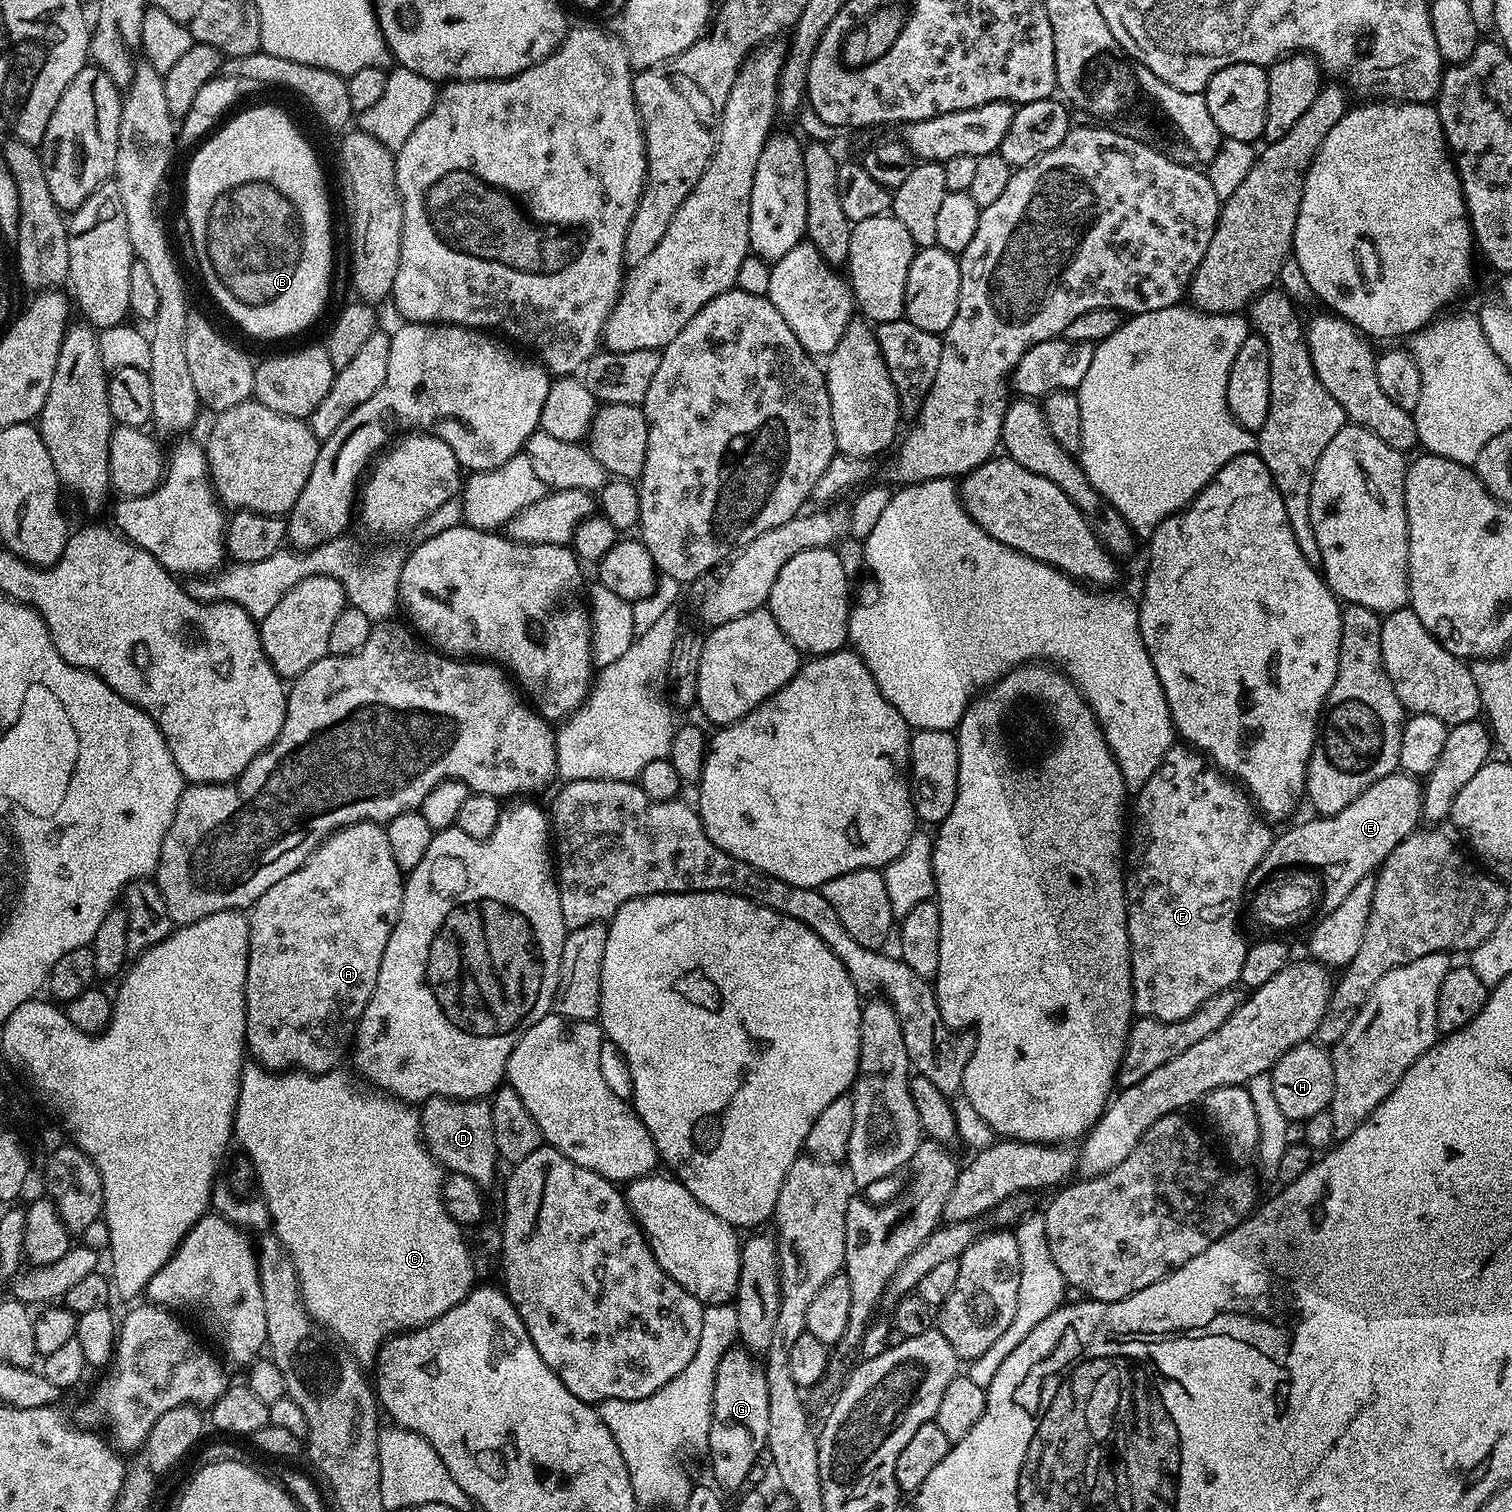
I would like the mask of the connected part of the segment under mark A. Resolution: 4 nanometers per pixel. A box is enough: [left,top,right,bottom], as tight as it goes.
[244,820,405,1074]

